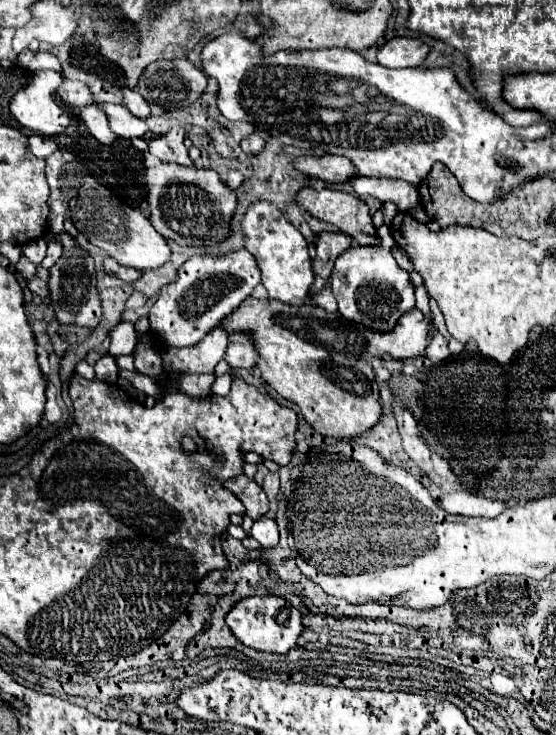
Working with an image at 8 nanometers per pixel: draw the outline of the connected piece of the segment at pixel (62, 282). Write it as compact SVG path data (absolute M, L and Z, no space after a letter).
M49 234L47 238L57 238L59 242L63 242L65 250L63 256L55 262L55 266L49 270L49 300L51 306L55 310L55 316L61 324L67 326L85 326L85 328L95 328L101 322L101 298L99 292L95 288L97 280L95 280L95 266L93 266L93 258L87 254L85 248L81 248L71 236L67 234Z

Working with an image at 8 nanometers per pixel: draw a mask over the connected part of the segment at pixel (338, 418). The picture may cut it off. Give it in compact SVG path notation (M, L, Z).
M247 298L247 300L243 300L243 302L227 316L227 320L221 322L221 326L223 326L223 330L225 330L227 334L247 332L247 334L251 336L253 346L255 346L255 352L259 354L259 358L257 358L257 368L261 370L263 380L265 380L267 384L271 384L283 398L287 398L287 400L291 400L293 404L297 404L297 406L301 408L305 420L307 420L317 432L321 432L323 436L339 438L339 440L353 440L355 436L359 436L359 434L363 434L365 430L369 430L371 426L375 426L377 420L379 420L379 416L381 416L379 384L373 380L371 360L377 358L377 356L381 356L383 352L389 352L389 354L393 354L395 358L417 358L417 356L423 356L423 352L425 352L425 348L427 348L427 344L429 344L429 326L431 326L431 320L427 320L423 312L413 310L413 312L409 312L409 314L403 314L403 316L401 316L401 322L397 322L395 330L391 330L389 334L373 334L373 330L361 330L361 326L353 326L351 322L345 322L345 318L341 318L341 314L329 314L329 312L325 312L323 308L315 308L315 306L289 306L289 304L281 302L281 300L255 300L255 298Z

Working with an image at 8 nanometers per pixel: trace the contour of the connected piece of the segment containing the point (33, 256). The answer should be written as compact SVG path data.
M45 238L33 240L33 242L29 242L29 244L23 246L23 254L25 254L33 264L41 264L41 260L45 258L45 250L47 250Z

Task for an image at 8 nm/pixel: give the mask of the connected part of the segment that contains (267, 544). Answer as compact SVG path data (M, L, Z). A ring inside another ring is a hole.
M261 516L259 520L253 522L251 536L261 544L261 548L275 548L279 542L279 530L277 530L275 520Z

